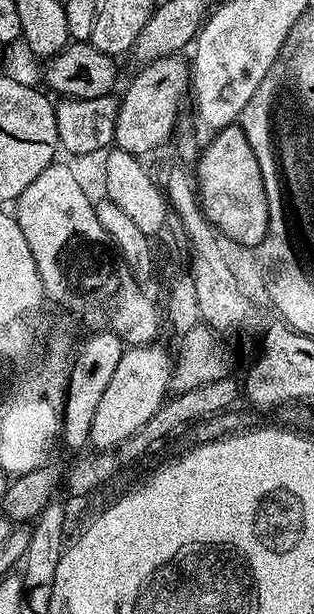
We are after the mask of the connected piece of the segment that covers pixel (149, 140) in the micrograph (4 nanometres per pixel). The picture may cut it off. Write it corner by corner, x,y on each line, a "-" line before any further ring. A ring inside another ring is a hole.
180,54
162,56
139,69
140,73
129,82
124,96
119,97
115,147
144,158
159,144
167,145
173,139
176,124
185,111
184,99
190,96
190,64
184,58

